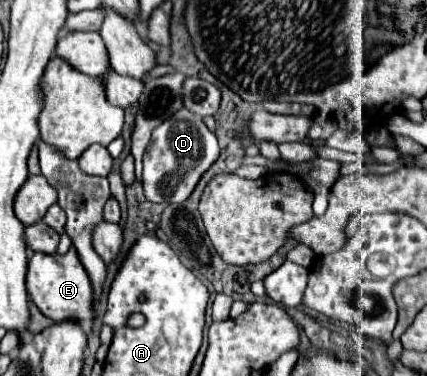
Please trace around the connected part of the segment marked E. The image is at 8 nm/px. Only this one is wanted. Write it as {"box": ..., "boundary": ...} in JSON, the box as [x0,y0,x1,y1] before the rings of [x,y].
{"box":[27,247,91,321],"boundary":[[[71,247],[65,255],[53,253],[33,253],[27,263],[27,291],[31,301],[41,309],[45,317],[51,321],[65,321],[65,319],[77,319],[77,321],[91,321],[91,281],[87,277],[87,271],[81,267],[81,261],[77,257],[77,251]]]}

